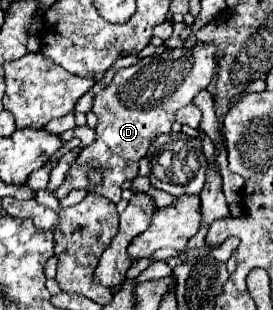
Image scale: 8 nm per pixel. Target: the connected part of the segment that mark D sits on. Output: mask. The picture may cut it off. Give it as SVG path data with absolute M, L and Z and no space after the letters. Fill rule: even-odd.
M195 45L191 49L177 47L159 55L145 57L141 63L117 71L113 81L95 97L93 113L99 119L95 127L97 141L79 153L65 177L65 183L57 189L57 197L63 199L73 189L89 189L109 197L111 203L119 203L121 183L137 177L139 159L149 151L151 143L159 135L171 133L177 109L191 103L201 89L207 89L215 77L215 71L217 61L213 45ZM95 163L109 163L109 177L103 179L103 185L91 185L87 177Z

